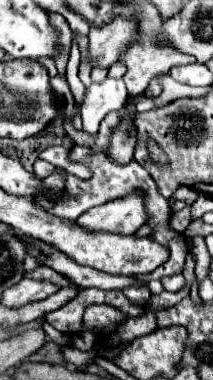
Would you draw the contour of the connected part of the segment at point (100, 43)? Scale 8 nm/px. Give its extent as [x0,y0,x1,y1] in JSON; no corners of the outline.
[89,16,137,68]

